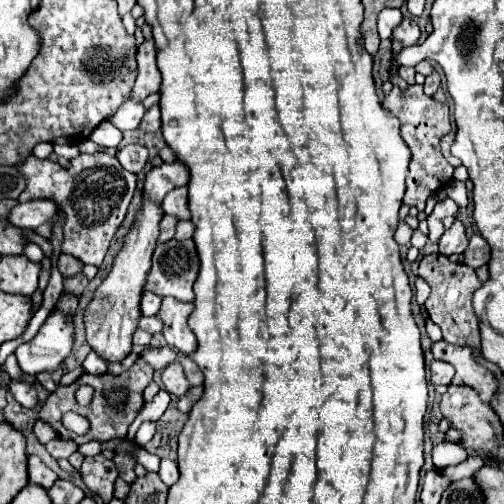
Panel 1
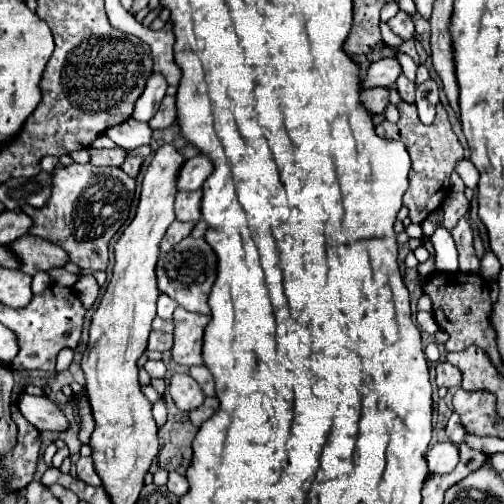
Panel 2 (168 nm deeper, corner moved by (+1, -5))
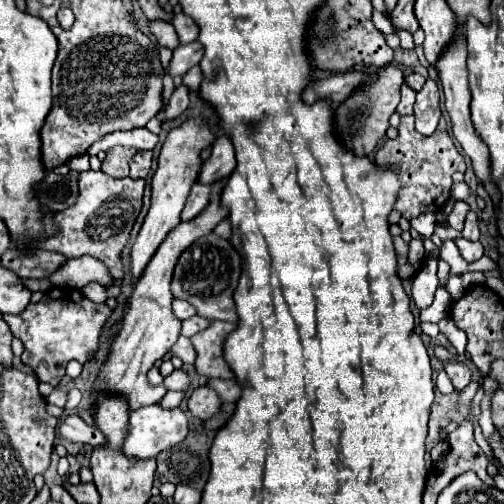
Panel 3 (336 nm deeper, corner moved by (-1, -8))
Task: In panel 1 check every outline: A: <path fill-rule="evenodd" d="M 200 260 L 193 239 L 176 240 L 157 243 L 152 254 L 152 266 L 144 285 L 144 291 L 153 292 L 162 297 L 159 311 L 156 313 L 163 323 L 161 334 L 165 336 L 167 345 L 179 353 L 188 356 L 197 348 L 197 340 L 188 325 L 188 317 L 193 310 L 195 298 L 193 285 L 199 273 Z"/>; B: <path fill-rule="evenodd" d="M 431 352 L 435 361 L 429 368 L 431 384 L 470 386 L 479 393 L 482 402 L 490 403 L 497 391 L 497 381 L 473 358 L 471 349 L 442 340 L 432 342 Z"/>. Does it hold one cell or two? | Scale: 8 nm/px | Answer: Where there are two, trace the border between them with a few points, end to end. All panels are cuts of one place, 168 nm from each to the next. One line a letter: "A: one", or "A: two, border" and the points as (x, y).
A: two, border (162, 297), (168, 295), (192, 303)
B: two, border (435, 360), (445, 361), (452, 367), (454, 370), (451, 378), (452, 382)

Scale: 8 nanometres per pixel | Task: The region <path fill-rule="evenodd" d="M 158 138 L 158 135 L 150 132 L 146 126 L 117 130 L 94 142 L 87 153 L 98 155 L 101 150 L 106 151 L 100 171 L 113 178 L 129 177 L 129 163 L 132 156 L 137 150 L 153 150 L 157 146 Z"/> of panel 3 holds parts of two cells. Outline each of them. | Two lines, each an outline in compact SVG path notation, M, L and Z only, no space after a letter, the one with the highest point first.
M146 126L131 130L117 130L94 142L87 153L98 155L101 150L107 151L115 146L126 146L137 150L153 150L157 146L158 138L158 135L150 132Z
M115 146L106 151L106 157L101 161L100 171L113 178L129 177L129 163L132 156L136 154L137 149L126 146Z

